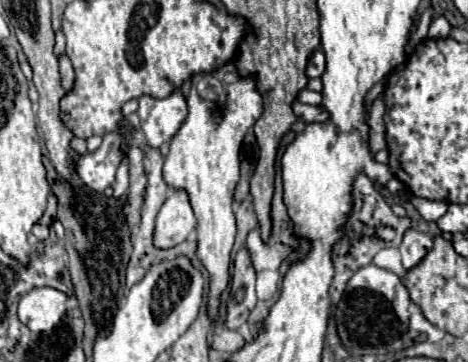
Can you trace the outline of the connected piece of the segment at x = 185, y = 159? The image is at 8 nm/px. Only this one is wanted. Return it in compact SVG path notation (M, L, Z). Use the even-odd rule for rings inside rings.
M228 63L216 73L194 75L186 101L188 117L178 135L174 135L170 141L170 149L164 161L164 181L174 191L186 191L194 209L198 221L196 259L210 275L208 315L212 321L216 321L220 311L220 297L230 283L230 251L237 233L232 203L234 189L240 179L240 143L248 129L262 115L262 97L254 87L254 79L238 77L234 63Z

